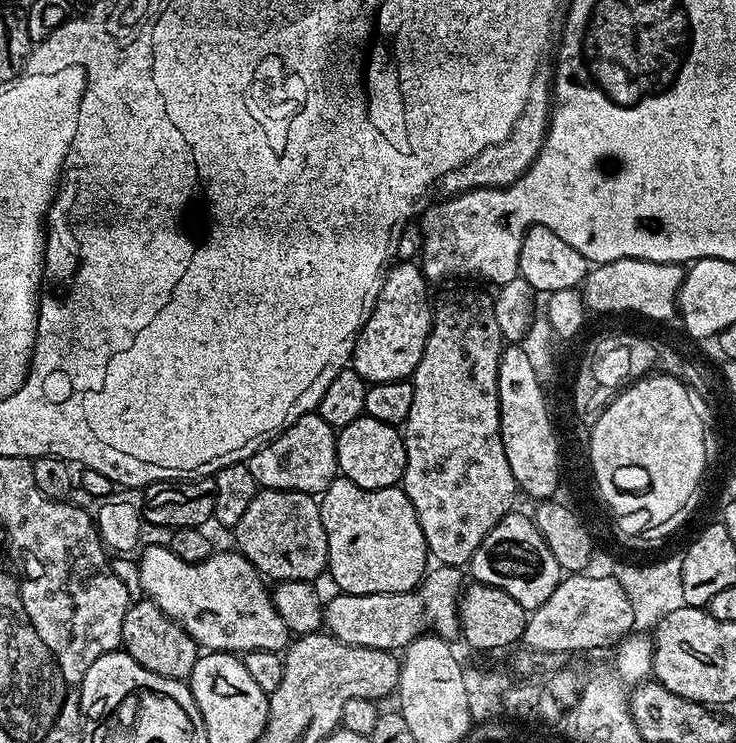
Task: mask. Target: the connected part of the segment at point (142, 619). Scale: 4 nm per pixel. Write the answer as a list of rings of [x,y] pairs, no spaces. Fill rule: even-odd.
[[[150,599],[129,603],[126,618],[122,622],[122,648],[146,670],[162,678],[187,681],[194,670],[198,655],[198,645],[190,634],[176,620],[172,620]]]

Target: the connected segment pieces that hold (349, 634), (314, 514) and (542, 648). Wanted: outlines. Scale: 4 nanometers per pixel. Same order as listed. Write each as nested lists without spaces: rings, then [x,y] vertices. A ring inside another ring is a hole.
[[[438,564],[425,573],[423,580],[411,592],[370,595],[337,593],[336,597],[325,603],[325,627],[331,635],[348,645],[395,652],[407,648],[410,642],[428,631],[452,640],[460,630],[459,597],[464,586],[460,572],[457,565]]]
[[[277,488],[257,491],[254,502],[234,529],[235,547],[261,576],[272,582],[304,580],[316,582],[328,567],[328,535],[322,526],[315,495]],[[272,579],[272,580],[271,580]]]
[[[568,574],[542,606],[531,609],[522,644],[534,652],[592,652],[595,648],[611,649],[619,645],[633,629],[634,609],[630,598],[614,577]]]

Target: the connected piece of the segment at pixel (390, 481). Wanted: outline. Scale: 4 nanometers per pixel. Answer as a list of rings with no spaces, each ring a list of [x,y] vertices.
[[[358,417],[350,426],[336,432],[336,466],[343,479],[366,490],[397,487],[406,470],[406,446],[401,429],[395,424],[378,422],[378,418]]]

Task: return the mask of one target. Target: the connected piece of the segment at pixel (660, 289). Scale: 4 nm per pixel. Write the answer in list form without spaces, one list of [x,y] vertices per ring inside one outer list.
[[[622,258],[618,262],[597,264],[584,278],[582,286],[588,289],[588,300],[595,308],[616,308],[621,314],[638,312],[648,322],[668,322],[678,312],[680,283],[685,269],[679,264],[646,262],[638,258]]]

